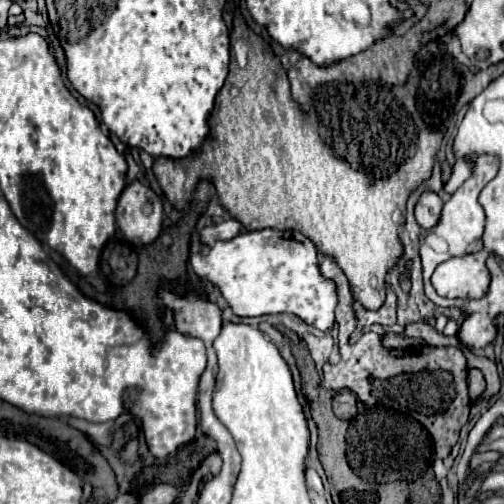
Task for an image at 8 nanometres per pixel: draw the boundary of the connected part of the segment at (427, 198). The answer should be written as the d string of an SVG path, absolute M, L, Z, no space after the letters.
M423 193L417 207L415 207L415 217L421 229L429 231L439 223L441 217L441 209L443 209L443 201L439 199L439 195L435 193Z

